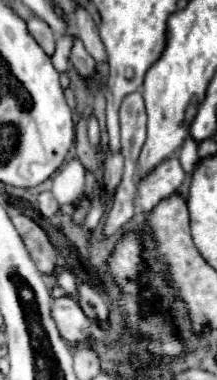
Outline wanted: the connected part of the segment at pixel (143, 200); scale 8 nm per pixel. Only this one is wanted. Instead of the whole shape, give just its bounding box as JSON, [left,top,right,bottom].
[137,157,185,211]

